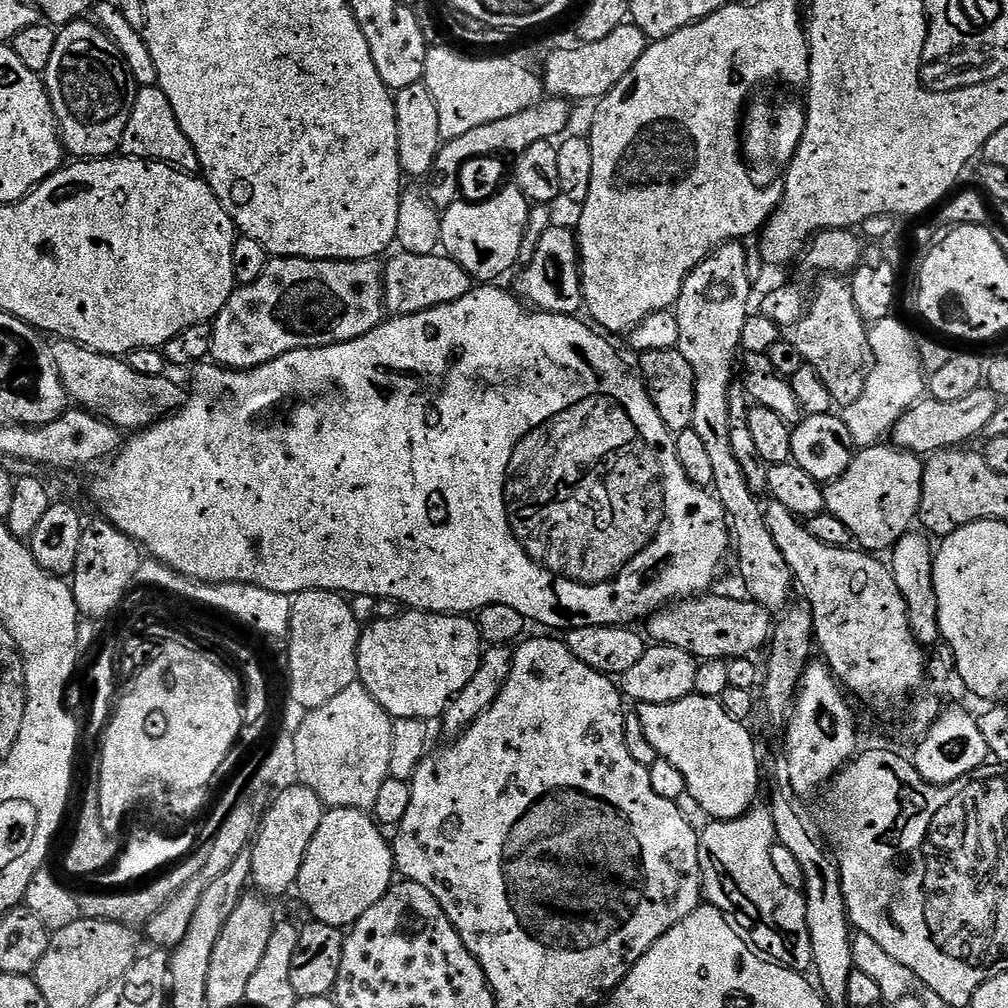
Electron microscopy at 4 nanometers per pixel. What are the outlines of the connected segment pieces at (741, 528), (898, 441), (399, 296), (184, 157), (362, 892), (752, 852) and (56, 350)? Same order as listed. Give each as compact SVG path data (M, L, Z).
M740 242L720 245L688 275L674 305L674 311L678 318L678 342L675 349L690 364L690 370L694 370L696 394L694 396L694 418L691 428L698 434L698 438L702 438L702 443L706 446L707 452L710 453L712 468L714 469L714 478L712 479L714 492L718 497L719 507L724 509L725 517L730 518L730 532L734 537L734 552L735 555L736 552L740 555L740 576L744 579L745 590L749 592L745 593L755 603L761 604L769 612L776 614L789 603L787 600L792 596L792 588L794 592L792 571L790 566L786 566L786 558L782 554L782 550L778 550L778 546L774 546L774 538L764 521L761 501L747 485L746 476L744 476L737 459L734 458L734 451L730 444L730 390L734 383L732 367L735 364L737 367L738 364L736 352L741 351L742 326L746 326L748 321L750 315L748 303L752 300L752 280L748 277L748 252L743 248L744 246Z
M982 386L974 390L974 394L966 394L966 398L958 398L958 402L938 402L931 398L919 400L902 418L890 433L890 440L895 447L903 448L906 452L915 452L924 458L942 448L959 448L967 445L983 433L985 426L998 414L1001 397L994 389Z
M401 251L399 255L382 268L384 306L392 316L409 316L434 306L458 302L458 298L465 296L474 287L472 275L446 254L410 254Z
M159 86L137 91L130 110L130 122L126 122L126 130L122 134L120 152L125 156L135 156L137 160L161 160L184 172L200 172L198 154L190 138L182 134L182 126L178 126L178 118L174 118L174 106L170 106L170 98L166 98Z
M330 808L325 811L322 826L314 834L302 862L302 870L296 879L296 888L312 911L313 921L347 930L388 893L394 883L394 857L389 837L383 836L381 825L367 811L359 808Z
M753 806L743 816L733 820L712 820L706 830L700 832L698 862L700 863L700 883L702 896L724 913L733 925L746 937L749 945L767 959L792 968L801 974L813 967L810 926L807 924L807 902L801 889L786 886L770 862L770 850L777 843L774 818L768 806Z
M57 339L55 343L51 345L52 357L69 397L84 411L103 418L119 430L149 428L171 416L182 403L182 388L180 392L171 375L138 374L127 359L96 352L75 340Z

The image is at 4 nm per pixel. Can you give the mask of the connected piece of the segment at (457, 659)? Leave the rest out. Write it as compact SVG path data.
M406 610L398 618L374 620L360 635L357 677L359 683L395 719L432 722L470 682L483 656L484 643L475 621L464 614Z

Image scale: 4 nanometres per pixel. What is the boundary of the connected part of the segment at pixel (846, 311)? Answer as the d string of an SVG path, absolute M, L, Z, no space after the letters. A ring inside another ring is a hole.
M821 275L819 279L808 311L794 326L794 343L801 361L818 370L818 378L826 382L833 401L840 406L853 404L864 396L868 370L872 367L869 325L858 314L858 306L854 306L852 286L847 279L839 275Z

